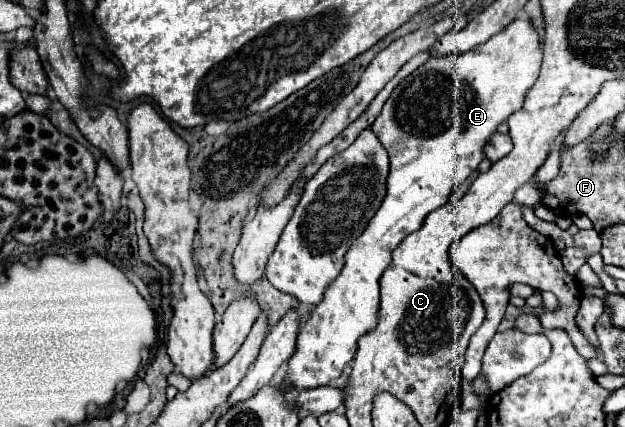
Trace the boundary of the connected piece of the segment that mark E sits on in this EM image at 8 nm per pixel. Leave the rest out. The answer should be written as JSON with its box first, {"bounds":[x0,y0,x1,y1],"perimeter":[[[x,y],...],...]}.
{"bounds":[286,18,542,388],"perimeter":[[[516,18],[500,34],[492,36],[488,42],[464,52],[450,56],[430,56],[420,68],[406,76],[386,100],[382,112],[372,124],[372,132],[378,136],[382,146],[390,156],[388,192],[378,210],[370,220],[370,226],[354,240],[346,252],[346,264],[340,276],[330,284],[324,300],[312,310],[310,318],[302,322],[296,352],[290,358],[290,368],[286,374],[286,384],[290,388],[318,388],[338,378],[344,366],[354,358],[358,338],[374,330],[378,324],[380,310],[380,290],[378,280],[382,272],[392,262],[394,248],[412,232],[416,232],[424,218],[450,196],[452,188],[462,184],[484,160],[484,146],[498,126],[508,120],[508,116],[518,110],[524,102],[524,94],[534,86],[540,70],[542,50],[538,32],[530,18]]]}

